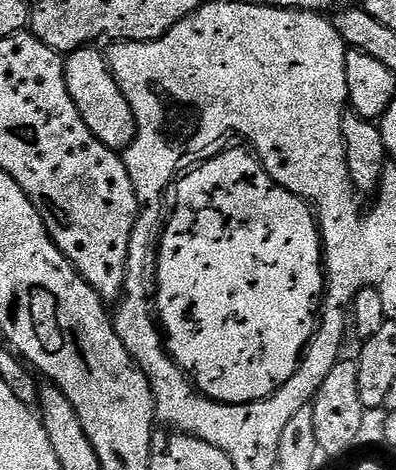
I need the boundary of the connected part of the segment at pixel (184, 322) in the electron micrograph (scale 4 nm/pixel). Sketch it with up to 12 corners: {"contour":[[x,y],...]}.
{"contour":[[251,151],[183,173],[156,318],[213,402],[273,399],[325,291]]}

